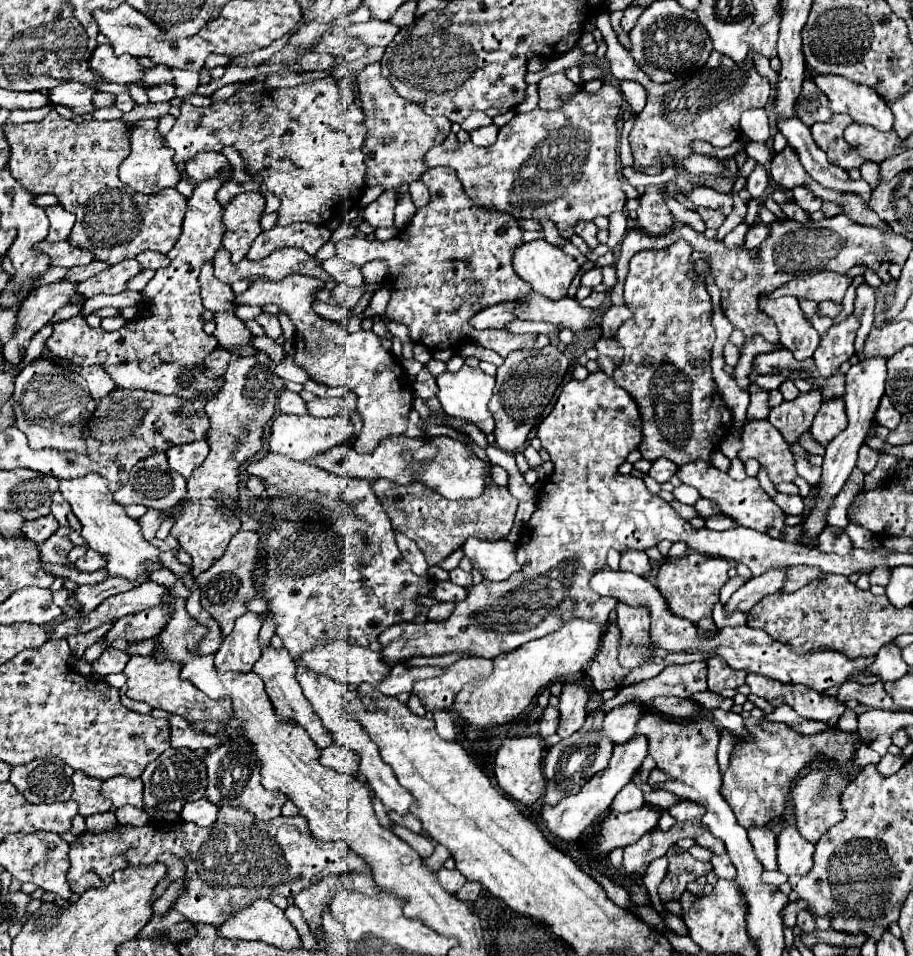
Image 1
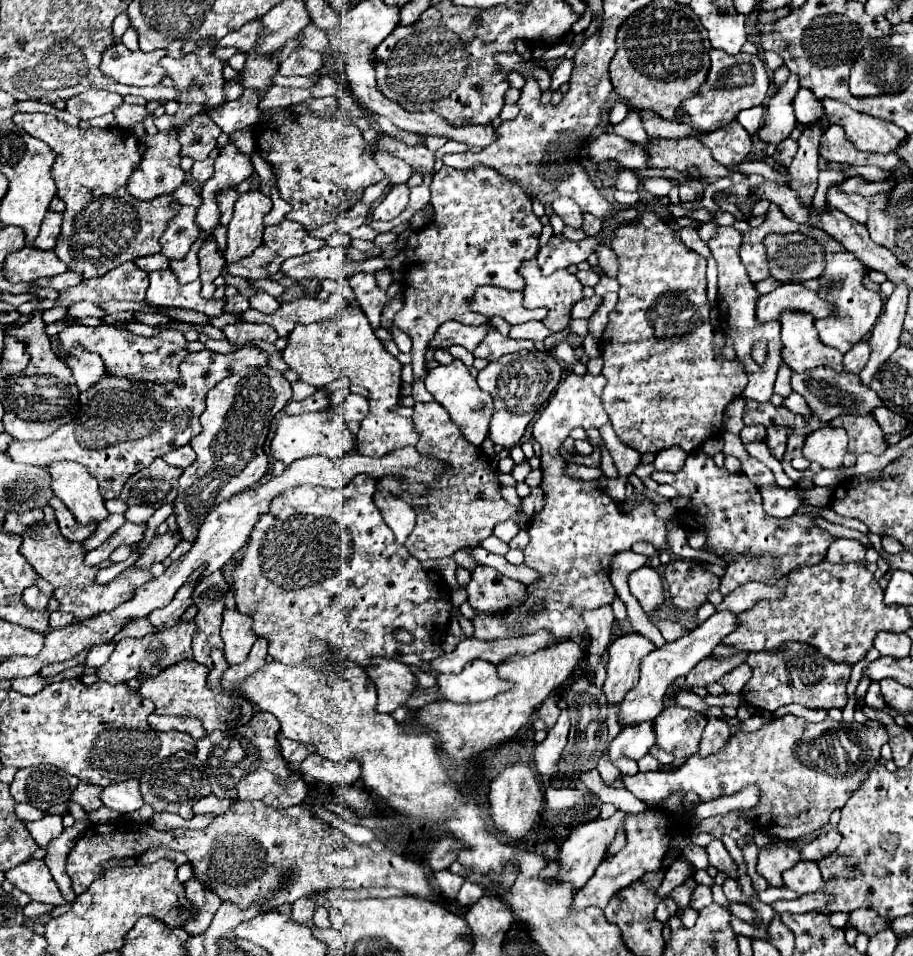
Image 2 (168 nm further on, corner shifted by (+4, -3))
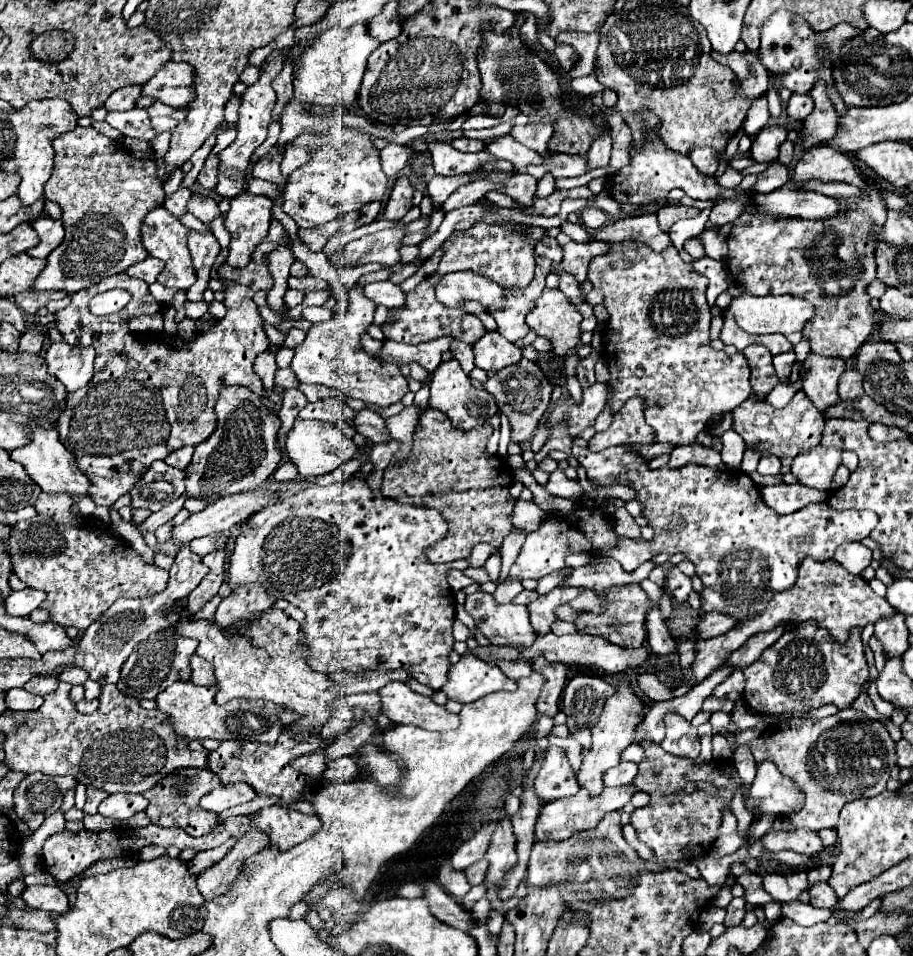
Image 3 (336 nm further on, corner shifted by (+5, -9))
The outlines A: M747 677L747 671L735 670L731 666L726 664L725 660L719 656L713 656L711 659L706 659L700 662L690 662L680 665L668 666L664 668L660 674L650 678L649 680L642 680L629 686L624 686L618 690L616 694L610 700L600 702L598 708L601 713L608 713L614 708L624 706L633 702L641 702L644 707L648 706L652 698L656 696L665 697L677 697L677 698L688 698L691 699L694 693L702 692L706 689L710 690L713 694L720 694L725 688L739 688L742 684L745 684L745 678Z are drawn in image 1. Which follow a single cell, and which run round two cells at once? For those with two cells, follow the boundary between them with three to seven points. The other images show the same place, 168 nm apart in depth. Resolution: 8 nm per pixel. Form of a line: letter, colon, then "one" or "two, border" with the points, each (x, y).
A: two, border (706, 660), (706, 674), (707, 688)

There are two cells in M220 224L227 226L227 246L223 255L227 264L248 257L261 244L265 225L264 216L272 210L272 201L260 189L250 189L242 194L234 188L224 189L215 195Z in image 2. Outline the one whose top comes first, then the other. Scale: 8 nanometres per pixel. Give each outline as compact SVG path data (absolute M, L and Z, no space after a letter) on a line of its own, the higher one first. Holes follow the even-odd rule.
M234 188L224 189L215 195L217 209L219 209L220 224L227 226L233 215L233 207L240 194Z
M260 189L240 194L227 225L227 246L223 255L227 264L248 257L261 244L264 216L272 210L272 201Z

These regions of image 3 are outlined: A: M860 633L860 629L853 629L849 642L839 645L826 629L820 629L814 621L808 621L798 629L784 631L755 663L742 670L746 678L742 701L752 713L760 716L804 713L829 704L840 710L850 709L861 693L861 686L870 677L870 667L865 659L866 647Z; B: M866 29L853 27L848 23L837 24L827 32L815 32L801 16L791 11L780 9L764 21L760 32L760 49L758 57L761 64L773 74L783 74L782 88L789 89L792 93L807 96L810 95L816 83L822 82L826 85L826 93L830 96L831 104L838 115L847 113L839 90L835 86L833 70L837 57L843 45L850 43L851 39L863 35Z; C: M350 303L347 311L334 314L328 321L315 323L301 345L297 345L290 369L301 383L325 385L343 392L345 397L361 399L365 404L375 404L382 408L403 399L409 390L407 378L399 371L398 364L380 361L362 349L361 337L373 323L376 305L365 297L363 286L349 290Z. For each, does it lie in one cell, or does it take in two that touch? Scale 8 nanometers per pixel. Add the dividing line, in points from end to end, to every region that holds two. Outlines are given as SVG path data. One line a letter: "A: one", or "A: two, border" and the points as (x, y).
A: one
B: one
C: one

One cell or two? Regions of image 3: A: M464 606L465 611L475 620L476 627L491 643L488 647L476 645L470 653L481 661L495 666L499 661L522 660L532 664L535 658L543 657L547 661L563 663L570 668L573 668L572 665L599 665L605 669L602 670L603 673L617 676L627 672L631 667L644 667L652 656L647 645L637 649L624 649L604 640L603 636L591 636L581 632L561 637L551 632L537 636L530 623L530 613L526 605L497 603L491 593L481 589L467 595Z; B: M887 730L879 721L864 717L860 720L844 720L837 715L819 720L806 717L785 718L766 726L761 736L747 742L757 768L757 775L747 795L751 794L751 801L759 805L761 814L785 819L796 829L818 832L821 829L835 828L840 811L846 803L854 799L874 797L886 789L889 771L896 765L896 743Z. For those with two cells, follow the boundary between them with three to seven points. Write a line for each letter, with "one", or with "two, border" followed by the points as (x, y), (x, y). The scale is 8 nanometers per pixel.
A: two, border (538, 636), (525, 646), (512, 646), (509, 644), (491, 645)
B: two, border (756, 765), (769, 760), (803, 794), (802, 807), (780, 817)

